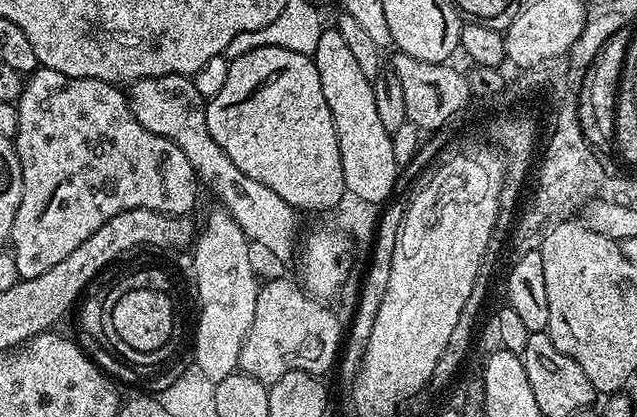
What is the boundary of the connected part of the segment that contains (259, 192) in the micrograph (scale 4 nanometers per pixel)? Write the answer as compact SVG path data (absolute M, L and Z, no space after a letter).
M178 74L135 80L126 92L132 106L132 117L146 126L146 130L174 142L174 146L186 154L190 166L196 171L197 181L203 187L205 184L220 199L217 200L219 207L231 214L253 245L261 244L270 255L277 256L280 260L288 260L291 256L293 259L298 248L297 209L278 198L270 186L262 186L262 182L242 174L242 170L230 162L226 150L214 142L206 126L206 96L200 93L196 82L193 77Z

